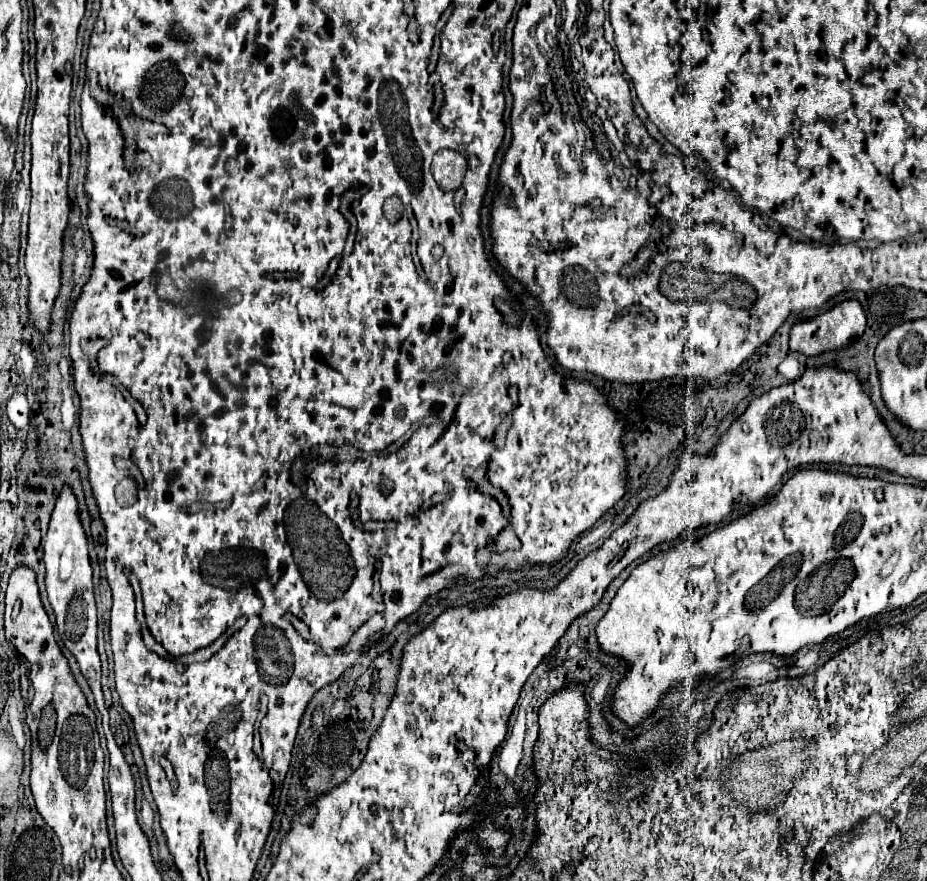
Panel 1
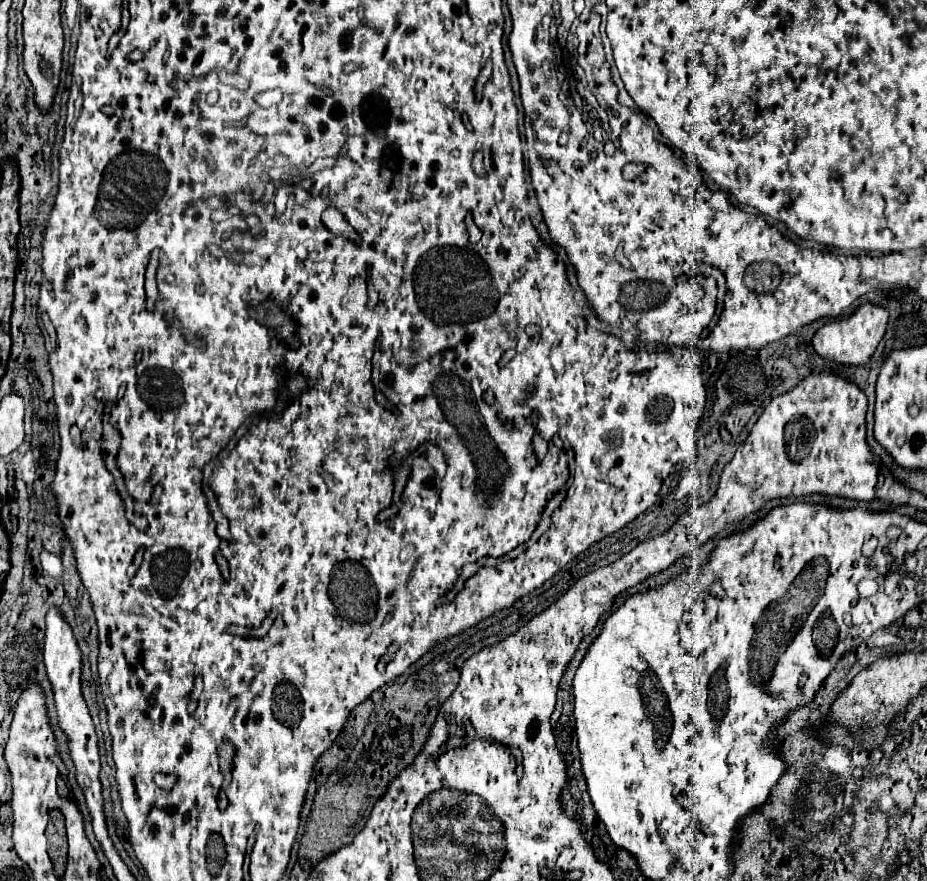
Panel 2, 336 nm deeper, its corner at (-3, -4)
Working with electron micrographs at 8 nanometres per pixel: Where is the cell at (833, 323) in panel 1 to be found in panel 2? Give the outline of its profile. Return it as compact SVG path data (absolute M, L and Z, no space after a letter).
M870 302L862 304L852 316L834 320L834 322L822 326L820 330L816 330L816 334L812 338L814 350L818 356L828 358L838 364L866 364L886 332L886 322L888 322L888 312L884 308L870 304Z

